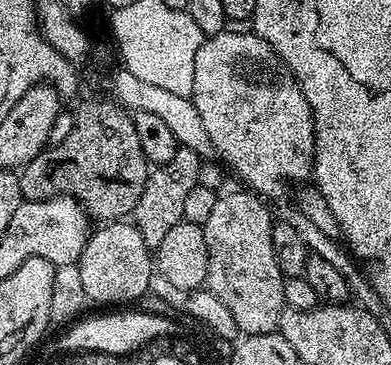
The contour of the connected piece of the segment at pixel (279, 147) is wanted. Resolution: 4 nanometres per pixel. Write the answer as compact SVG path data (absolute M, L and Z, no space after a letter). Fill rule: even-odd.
M227 30L205 37L196 54L192 99L211 138L213 151L233 175L235 172L246 183L243 185L271 198L280 195L286 184L293 180L306 182L311 179L314 170L314 115L294 75L264 38L250 30Z

